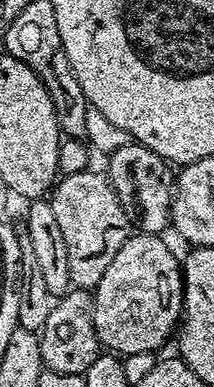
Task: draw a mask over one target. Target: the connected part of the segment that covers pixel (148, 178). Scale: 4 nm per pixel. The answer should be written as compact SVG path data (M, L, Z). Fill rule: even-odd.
M134 141L110 152L108 159L111 160L105 171L124 211L134 220L142 234L162 236L163 230L168 230L171 222L171 197L175 194L176 176L173 174L172 164L153 153L153 149Z

